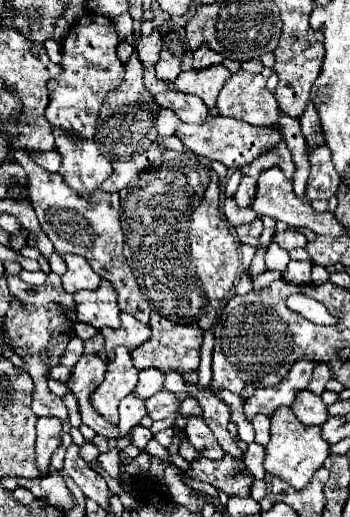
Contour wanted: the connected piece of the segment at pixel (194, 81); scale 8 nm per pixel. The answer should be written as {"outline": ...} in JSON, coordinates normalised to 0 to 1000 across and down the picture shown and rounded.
{"outline":[[[637,126],[597,130],[591,137],[546,133],[546,137],[529,137],[523,145],[511,145],[511,153],[500,153],[500,172],[517,180],[563,184],[569,191],[580,191],[580,199],[597,211],[609,211],[620,184],[654,149],[660,149],[660,141]]]}

